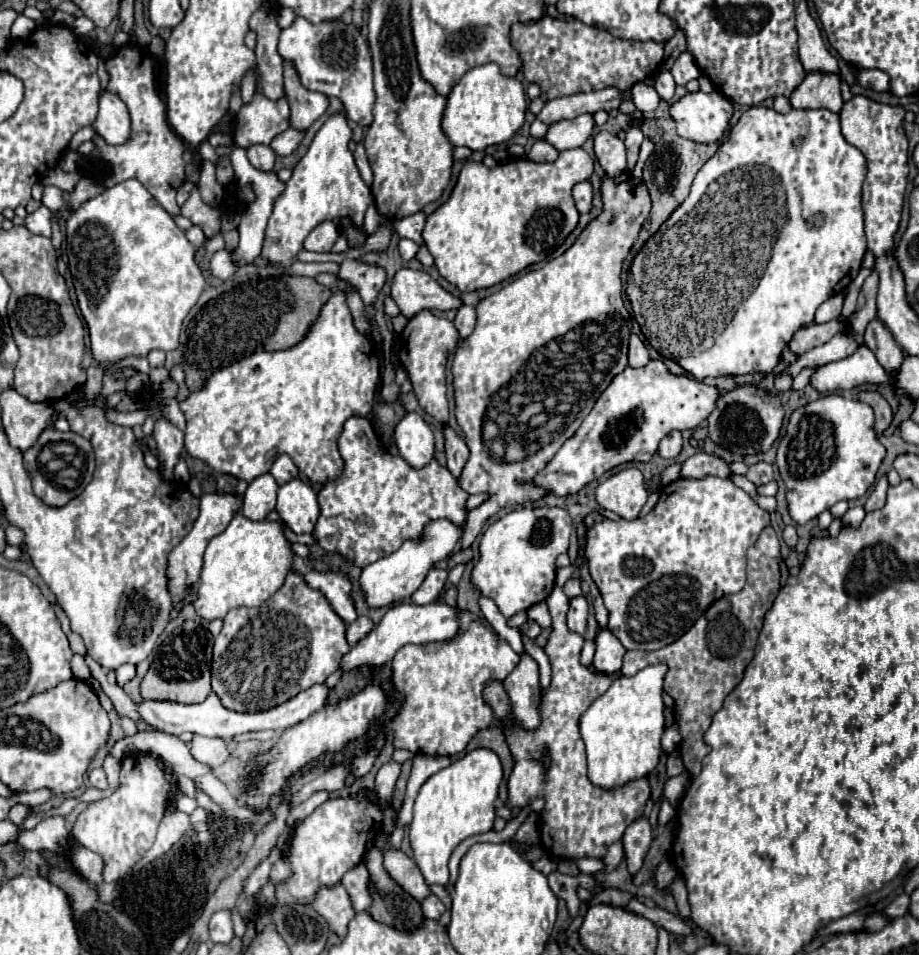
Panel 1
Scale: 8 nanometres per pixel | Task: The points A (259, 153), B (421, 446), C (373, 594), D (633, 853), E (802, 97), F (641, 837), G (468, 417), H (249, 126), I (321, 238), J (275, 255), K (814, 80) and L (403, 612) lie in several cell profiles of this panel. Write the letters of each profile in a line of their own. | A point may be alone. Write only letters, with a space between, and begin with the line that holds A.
A
B
C
D F
E K
G
H
I
J
L

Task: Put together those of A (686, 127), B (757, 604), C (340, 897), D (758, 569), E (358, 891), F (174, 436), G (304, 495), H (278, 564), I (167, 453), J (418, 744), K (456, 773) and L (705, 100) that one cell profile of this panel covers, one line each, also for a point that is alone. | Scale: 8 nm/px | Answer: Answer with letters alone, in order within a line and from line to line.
A L
B D
C
E
F I
G
H
J
K

